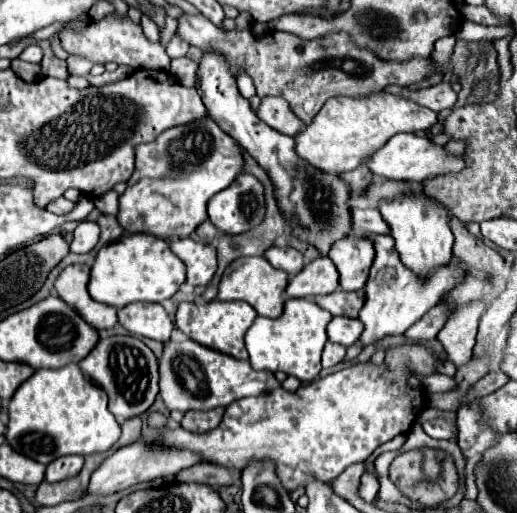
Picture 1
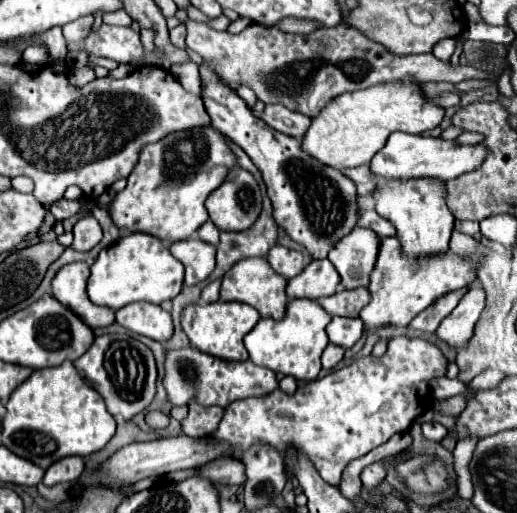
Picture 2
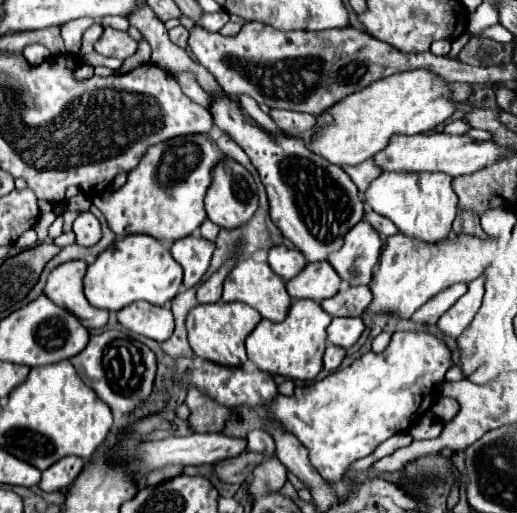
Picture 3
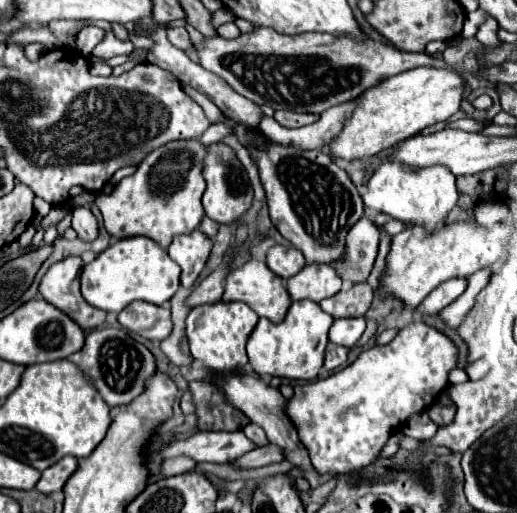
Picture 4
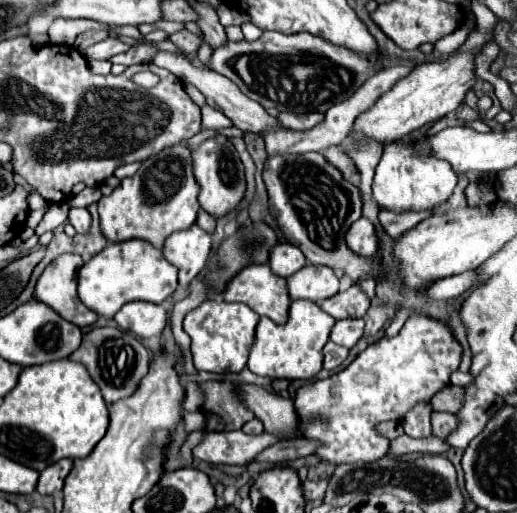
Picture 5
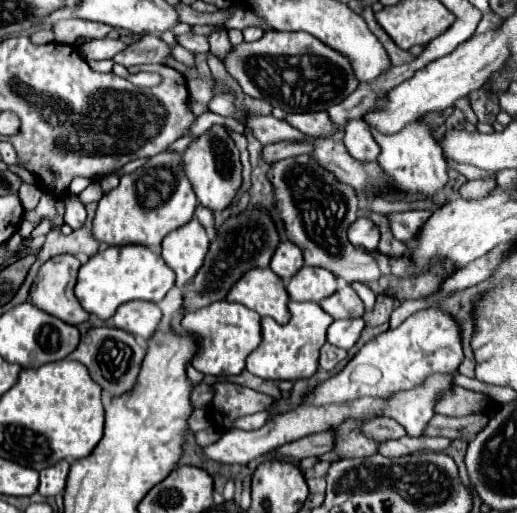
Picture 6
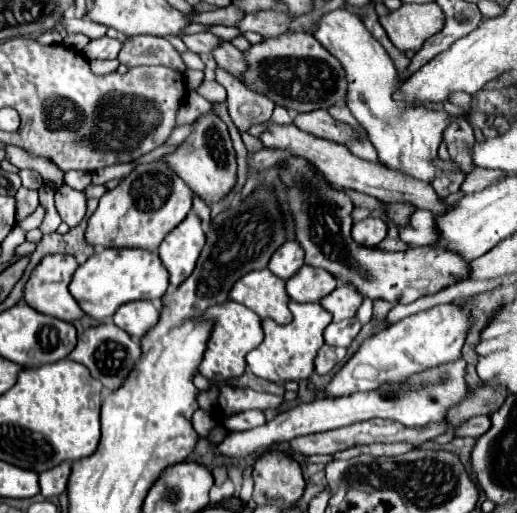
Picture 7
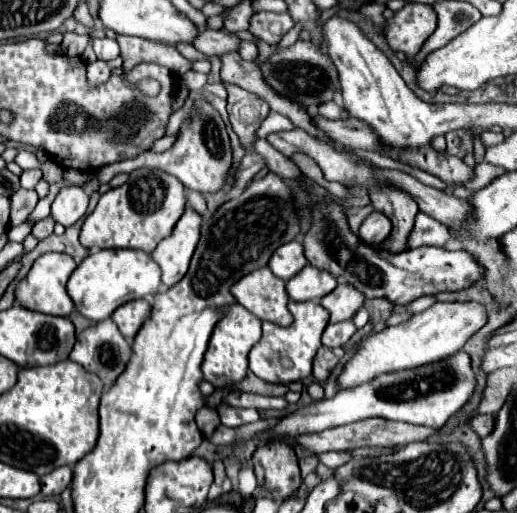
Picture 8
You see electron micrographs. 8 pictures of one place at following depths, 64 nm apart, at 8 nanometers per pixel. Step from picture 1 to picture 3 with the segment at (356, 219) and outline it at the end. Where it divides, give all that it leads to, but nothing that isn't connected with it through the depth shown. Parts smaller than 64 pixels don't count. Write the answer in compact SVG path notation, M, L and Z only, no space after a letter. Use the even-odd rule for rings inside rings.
M368 212L366 216L364 216L364 220L368 220L368 224L372 224L372 228L380 234L380 236L392 236L392 234L396 234L396 226L390 222L390 220L384 220L384 216L380 216L380 214L376 214L376 212Z

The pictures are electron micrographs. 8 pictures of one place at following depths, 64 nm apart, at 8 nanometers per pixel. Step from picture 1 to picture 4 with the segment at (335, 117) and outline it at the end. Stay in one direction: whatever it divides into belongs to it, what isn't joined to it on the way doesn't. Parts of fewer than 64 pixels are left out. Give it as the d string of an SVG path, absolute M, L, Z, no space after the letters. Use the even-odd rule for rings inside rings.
M414 68L382 80L354 98L356 108L344 120L344 128L330 142L330 156L334 160L360 160L376 156L382 150L392 148L400 140L406 140L436 122L446 122L458 112L462 100L462 76L440 68Z

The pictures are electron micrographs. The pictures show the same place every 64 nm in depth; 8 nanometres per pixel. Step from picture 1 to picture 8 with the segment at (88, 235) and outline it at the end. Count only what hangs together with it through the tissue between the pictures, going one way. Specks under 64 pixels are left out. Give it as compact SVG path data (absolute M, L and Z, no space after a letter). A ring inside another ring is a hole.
M60 188L58 196L54 198L52 202L52 216L58 224L64 224L64 226L72 226L76 224L84 214L86 214L86 208L88 208L88 194L84 188Z

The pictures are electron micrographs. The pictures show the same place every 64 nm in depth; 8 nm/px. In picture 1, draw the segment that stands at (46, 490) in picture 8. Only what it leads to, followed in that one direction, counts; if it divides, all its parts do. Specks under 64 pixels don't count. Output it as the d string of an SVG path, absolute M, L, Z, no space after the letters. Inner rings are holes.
M62 456L46 466L46 482L60 482L64 478L76 476L84 466L84 456Z

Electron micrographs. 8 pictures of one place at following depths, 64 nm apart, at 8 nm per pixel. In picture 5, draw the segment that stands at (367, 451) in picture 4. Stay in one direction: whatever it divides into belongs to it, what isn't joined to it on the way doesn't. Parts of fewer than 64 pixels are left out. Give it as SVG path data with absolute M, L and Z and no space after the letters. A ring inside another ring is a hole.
M410 316L394 338L370 344L342 372L298 388L294 408L302 436L320 444L314 454L322 464L340 466L384 458L390 440L380 436L378 424L402 420L416 404L430 402L438 390L448 386L448 370L458 370L460 356L462 346L442 322Z

